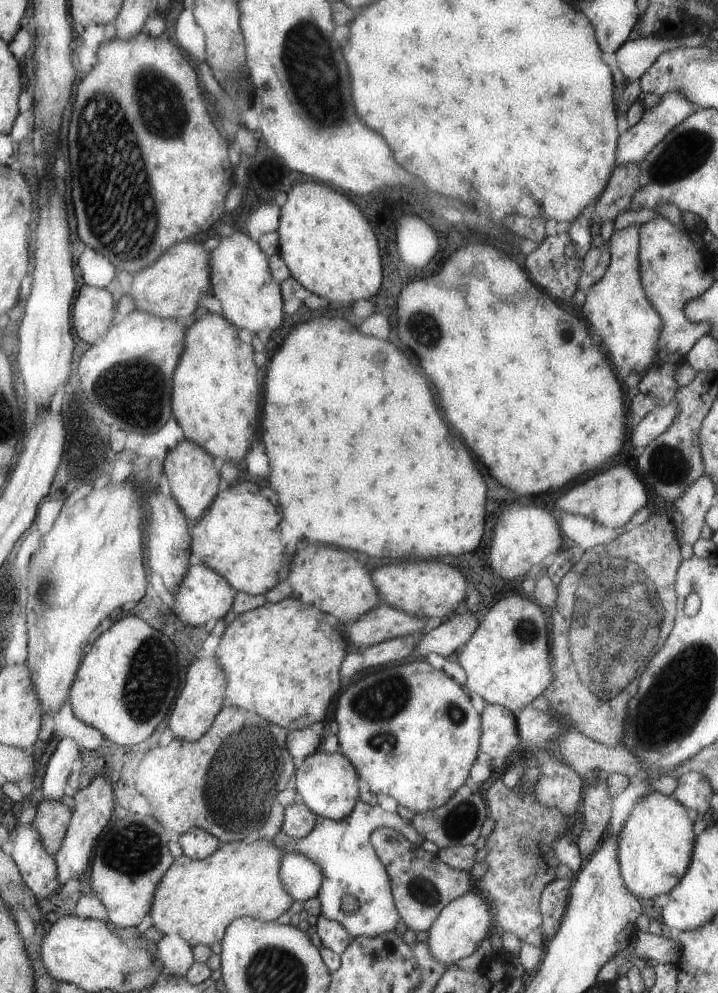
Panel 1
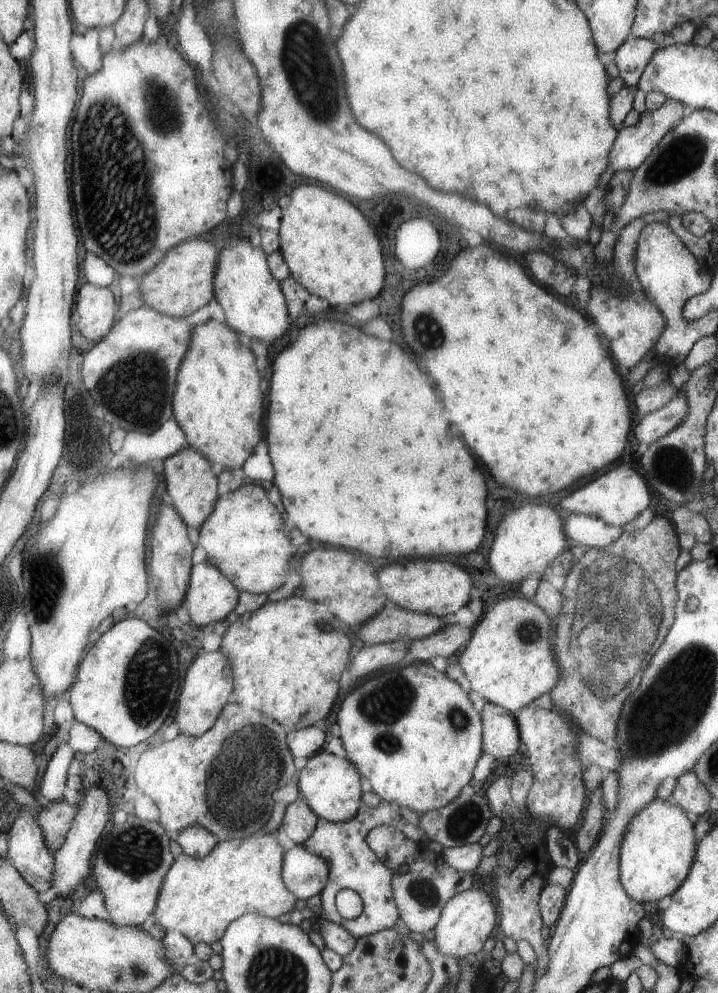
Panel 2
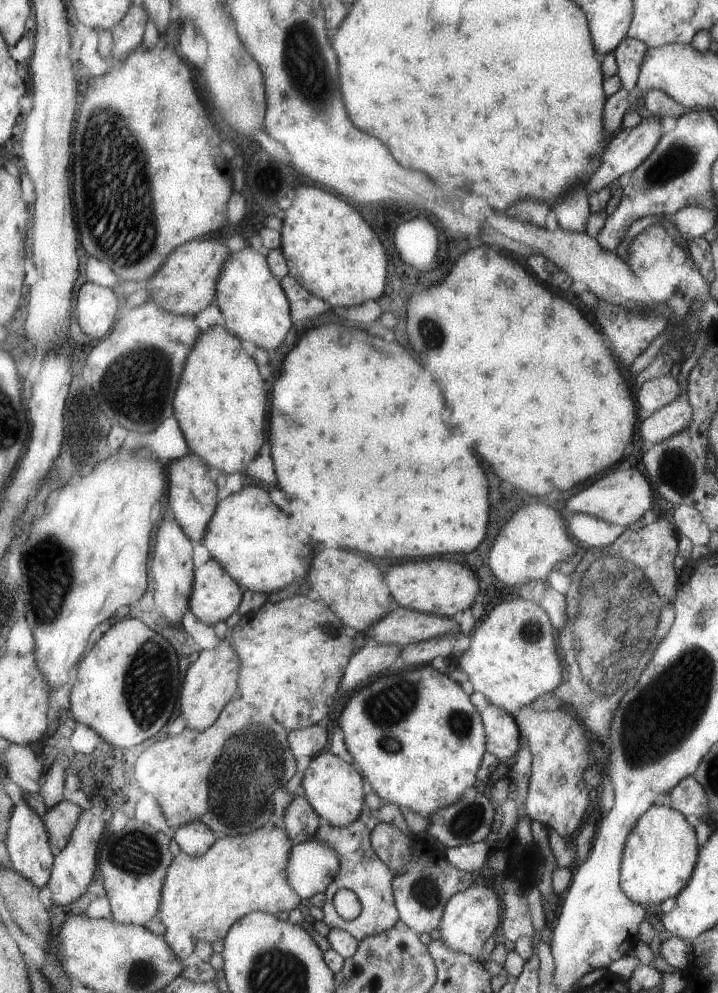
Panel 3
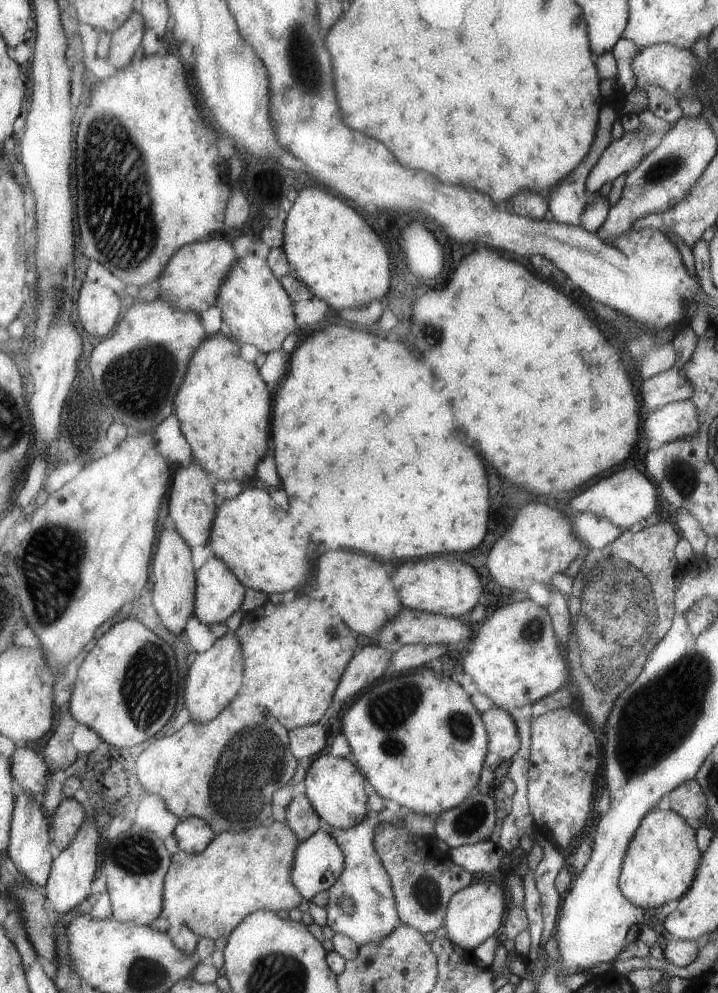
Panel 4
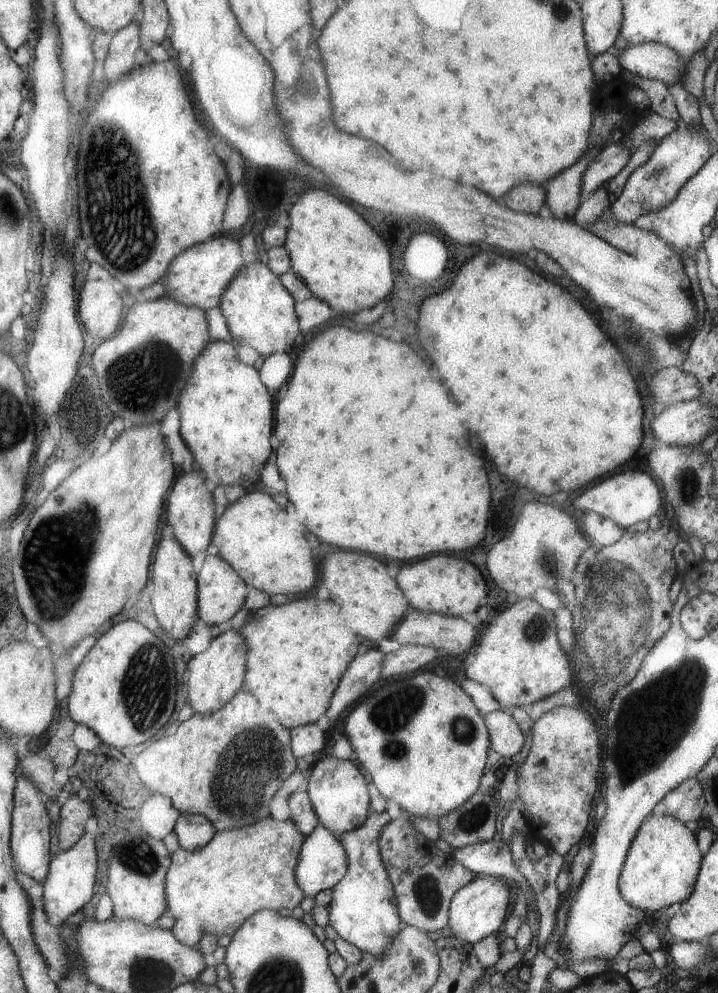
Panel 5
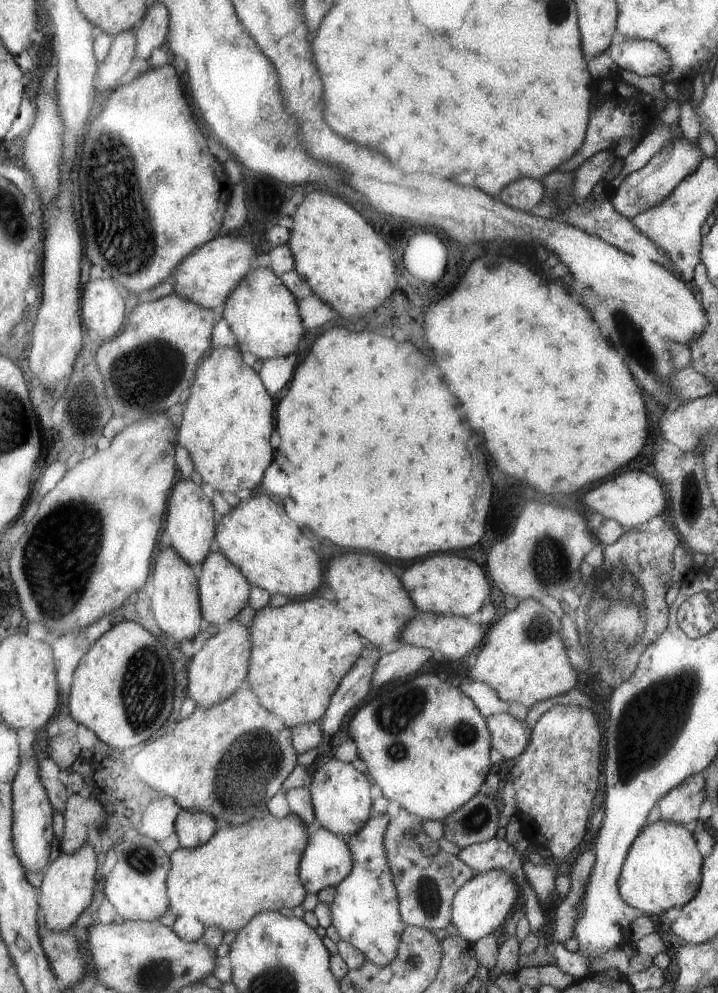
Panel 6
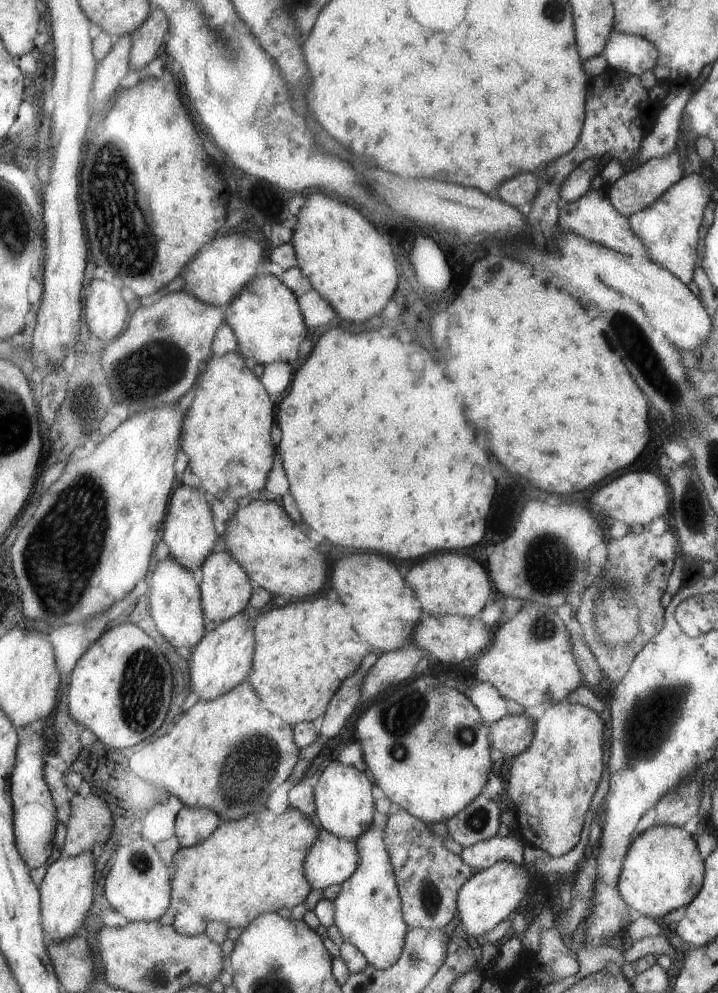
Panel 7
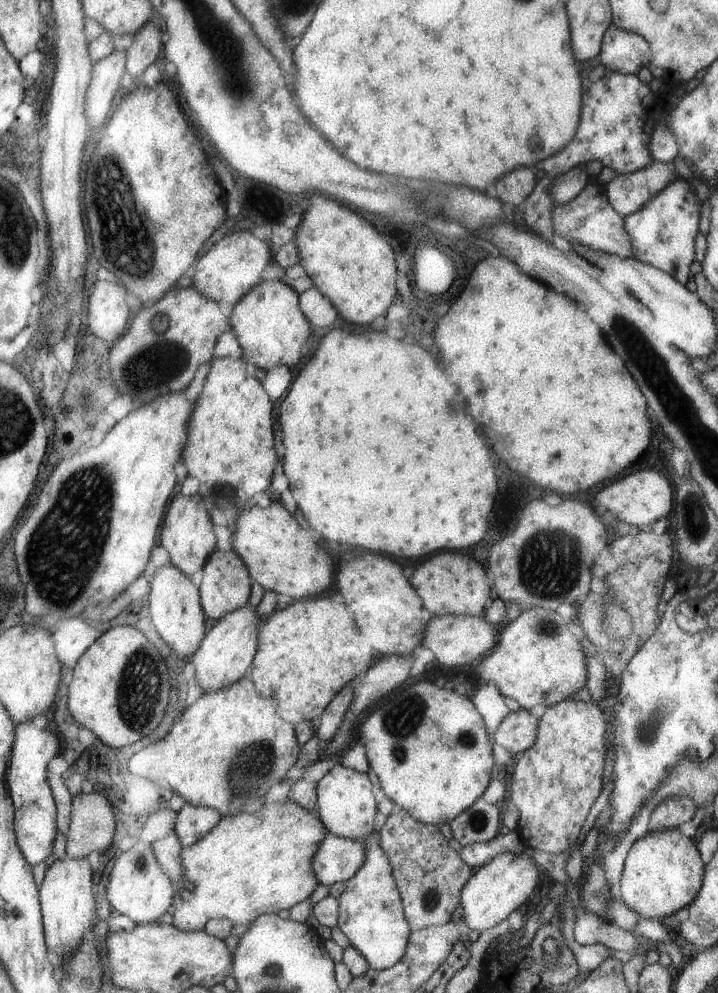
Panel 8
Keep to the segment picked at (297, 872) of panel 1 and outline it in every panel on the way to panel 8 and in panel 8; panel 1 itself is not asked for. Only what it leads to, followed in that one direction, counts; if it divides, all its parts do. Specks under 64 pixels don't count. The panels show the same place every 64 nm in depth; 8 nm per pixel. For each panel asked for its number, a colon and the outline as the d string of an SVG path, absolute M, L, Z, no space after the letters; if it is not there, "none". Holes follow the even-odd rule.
2: M295 846L285 856L283 876L287 888L291 888L299 900L309 902L325 892L331 880L331 868L327 860L309 852L305 846Z
3: M317 838L307 844L293 846L287 866L289 882L301 898L311 900L317 894L325 894L335 882L341 870L341 858L337 850L325 846Z
4: M323 826L313 838L309 838L307 842L301 842L301 846L297 848L297 856L295 856L295 864L293 864L293 880L295 880L295 886L299 888L299 892L303 892L305 900L311 902L317 894L329 892L337 884L337 880L341 878L345 868L347 868L345 852L333 838L331 828Z
5: M319 826L315 834L307 836L303 844L303 852L299 856L299 866L297 866L297 880L299 886L305 890L309 898L317 898L325 890L333 890L349 872L349 854L341 842L341 836L337 836L331 828Z
6: M317 826L311 832L307 852L303 854L301 880L309 894L319 894L325 888L337 888L351 876L355 868L355 854L351 852L347 838Z
7: M321 828L319 838L305 860L305 876L313 890L325 892L331 886L345 884L359 868L361 852L355 842Z
8: M327 834L313 860L313 870L323 886L335 886L341 882L351 882L353 876L367 862L365 842L355 842L349 838L339 838L337 834Z

